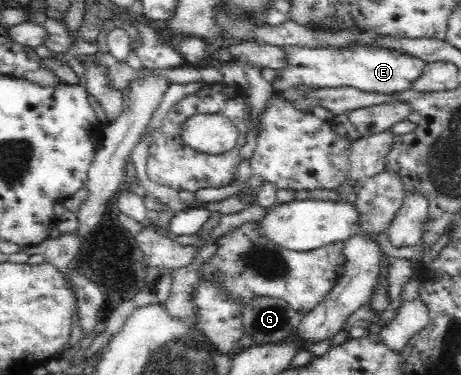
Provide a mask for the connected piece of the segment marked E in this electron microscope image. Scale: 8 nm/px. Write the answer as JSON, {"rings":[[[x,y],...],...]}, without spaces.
{"rings":[[[357,44],[348,48],[299,48],[289,46],[284,49],[289,57],[289,65],[283,71],[277,71],[277,80],[273,90],[282,93],[298,85],[313,88],[341,89],[353,87],[359,92],[372,95],[397,95],[413,90],[415,81],[422,75],[426,64],[409,55],[388,51],[377,46]]]}

